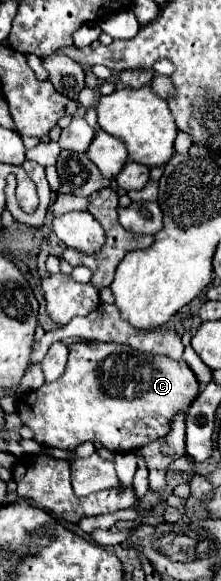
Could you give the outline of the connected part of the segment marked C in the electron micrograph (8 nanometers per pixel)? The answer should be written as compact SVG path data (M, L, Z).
M73 342L69 344L69 362L57 382L47 382L39 390L25 394L17 402L17 412L25 426L35 432L39 444L75 450L83 442L101 442L111 452L135 452L141 446L169 434L171 420L185 412L199 394L199 382L187 362L157 358L131 346L107 342Z

